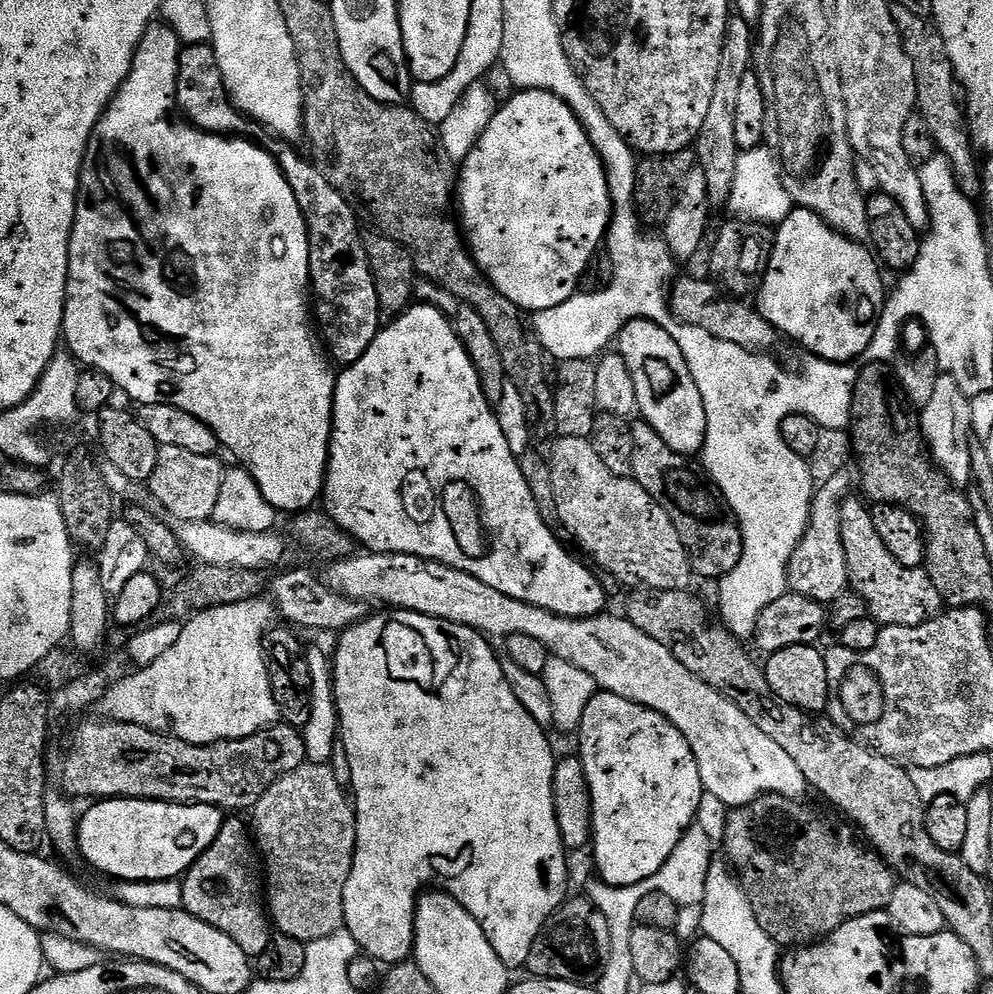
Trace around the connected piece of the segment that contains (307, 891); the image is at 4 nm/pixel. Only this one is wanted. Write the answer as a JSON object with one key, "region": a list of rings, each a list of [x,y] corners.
{"region":[[[305,762],[301,768],[278,778],[274,786],[267,788],[258,798],[255,808],[251,809],[250,816],[252,816],[250,828],[254,833],[254,844],[262,857],[262,872],[266,877],[266,907],[275,931],[281,936],[298,938],[305,942],[321,940],[337,932],[344,923],[344,891],[356,853],[356,810],[349,793],[338,784],[334,770],[327,764],[316,765]]]}

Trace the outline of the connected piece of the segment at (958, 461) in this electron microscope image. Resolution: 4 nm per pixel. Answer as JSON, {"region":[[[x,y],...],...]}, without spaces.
{"region":[[[941,374],[934,386],[934,394],[924,408],[919,409],[920,429],[924,435],[924,443],[928,445],[928,455],[933,464],[950,478],[954,487],[967,489],[967,484],[973,483],[972,478],[972,450],[974,437],[970,420],[970,406],[972,401],[966,394],[962,394],[962,386],[954,382],[954,378]]]}

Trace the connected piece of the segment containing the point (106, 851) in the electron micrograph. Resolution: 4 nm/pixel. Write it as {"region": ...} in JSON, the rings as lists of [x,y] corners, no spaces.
{"region":[[[104,798],[96,804],[88,813],[81,815],[78,820],[78,831],[76,833],[76,843],[79,855],[84,855],[84,860],[92,868],[97,868],[100,872],[105,872],[108,876],[113,876],[116,880],[172,880],[183,877],[184,873],[191,868],[193,862],[207,850],[218,838],[222,830],[226,816],[223,811],[209,804],[167,804],[161,800],[121,800],[119,798]]]}

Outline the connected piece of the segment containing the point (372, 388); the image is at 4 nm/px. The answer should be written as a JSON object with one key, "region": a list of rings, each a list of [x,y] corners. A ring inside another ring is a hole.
{"region":[[[416,302],[405,308],[399,316],[381,327],[374,342],[366,350],[366,354],[358,358],[358,362],[347,365],[337,375],[336,393],[332,399],[332,437],[328,443],[328,470],[324,473],[322,508],[330,518],[334,518],[338,526],[342,526],[342,530],[353,536],[357,545],[363,546],[367,551],[401,552],[445,564],[486,582],[486,586],[494,586],[494,590],[502,590],[502,594],[510,598],[518,598],[518,602],[545,608],[566,618],[598,616],[605,611],[606,597],[599,585],[597,573],[591,567],[583,568],[556,541],[553,529],[542,518],[534,502],[534,494],[530,494],[530,486],[526,486],[526,478],[522,478],[520,461],[506,443],[502,426],[498,426],[493,405],[488,403],[486,394],[482,394],[478,370],[474,370],[474,362],[470,362],[470,354],[466,354],[453,321],[434,305]]]}

